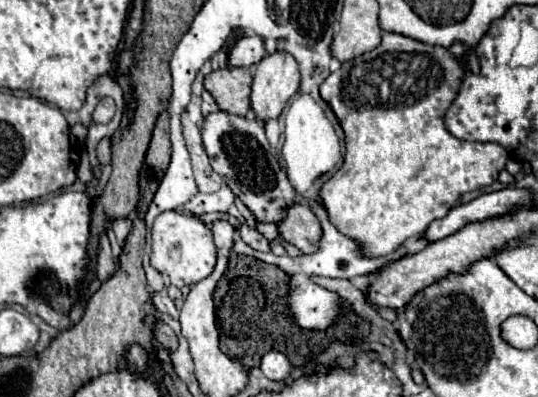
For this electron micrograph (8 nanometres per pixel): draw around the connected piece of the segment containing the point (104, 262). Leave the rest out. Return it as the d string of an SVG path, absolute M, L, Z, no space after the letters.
M105 233L99 235L99 251L97 251L97 277L101 281L105 281L107 277L111 277L111 273L115 271L115 261L111 255L111 247L109 247L109 239Z

